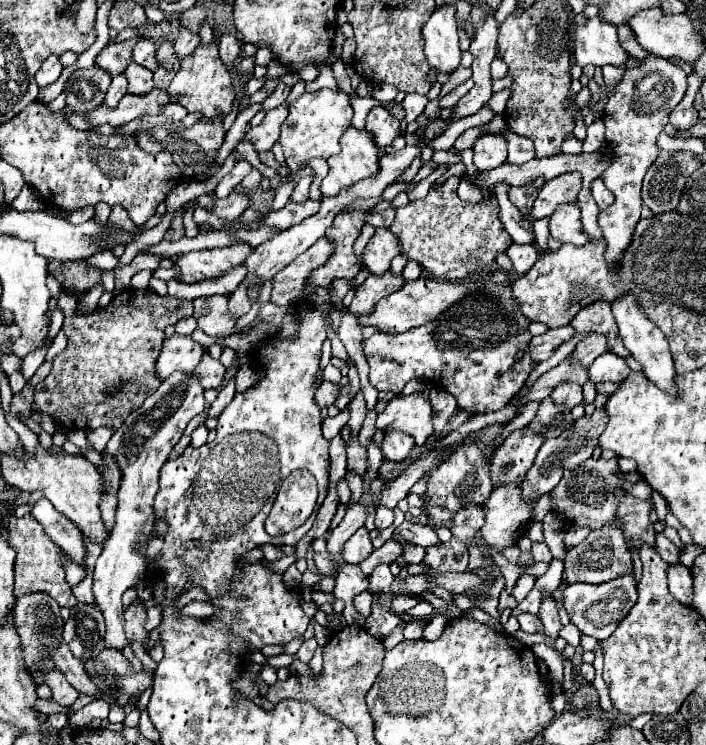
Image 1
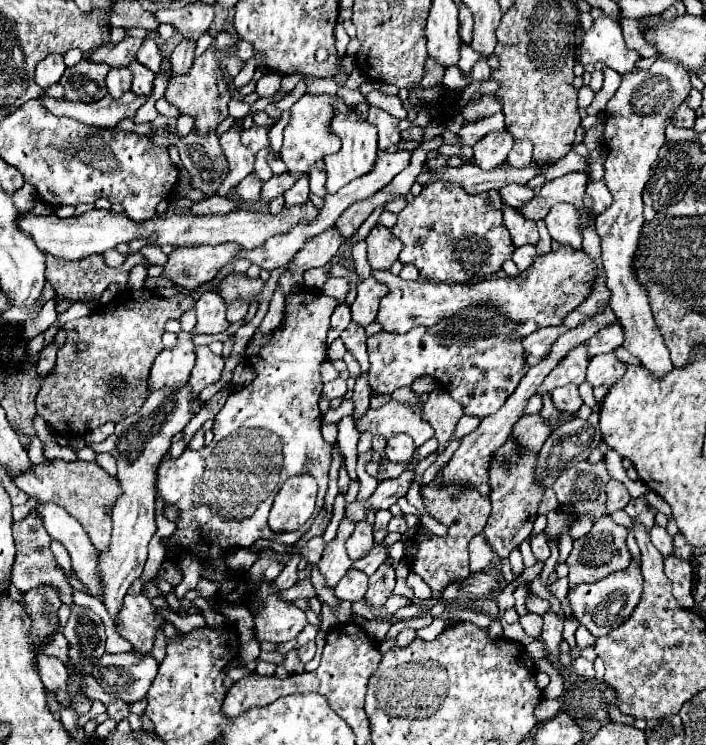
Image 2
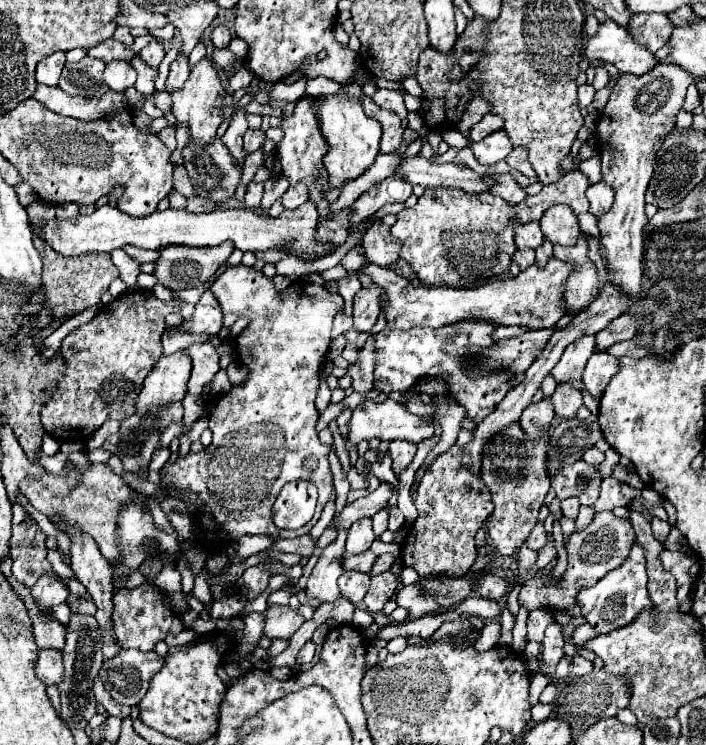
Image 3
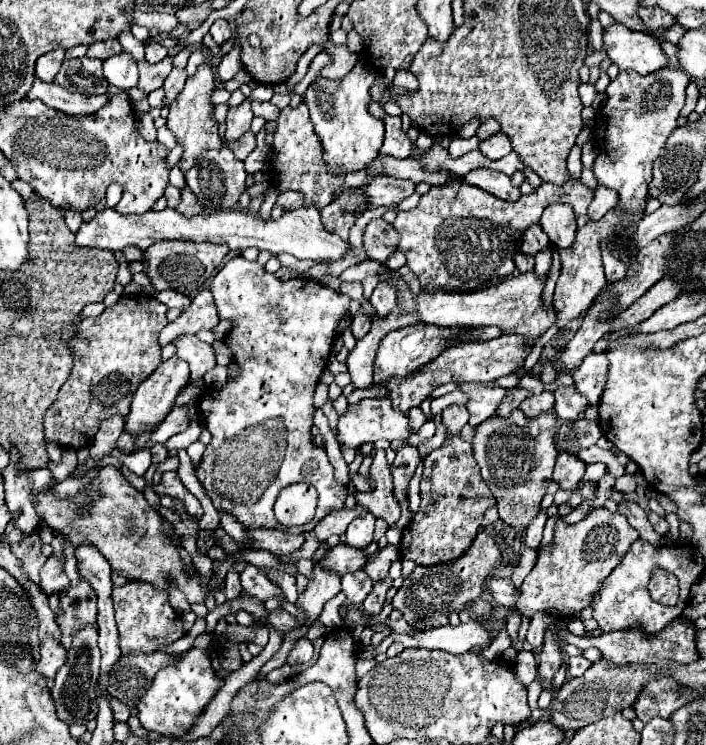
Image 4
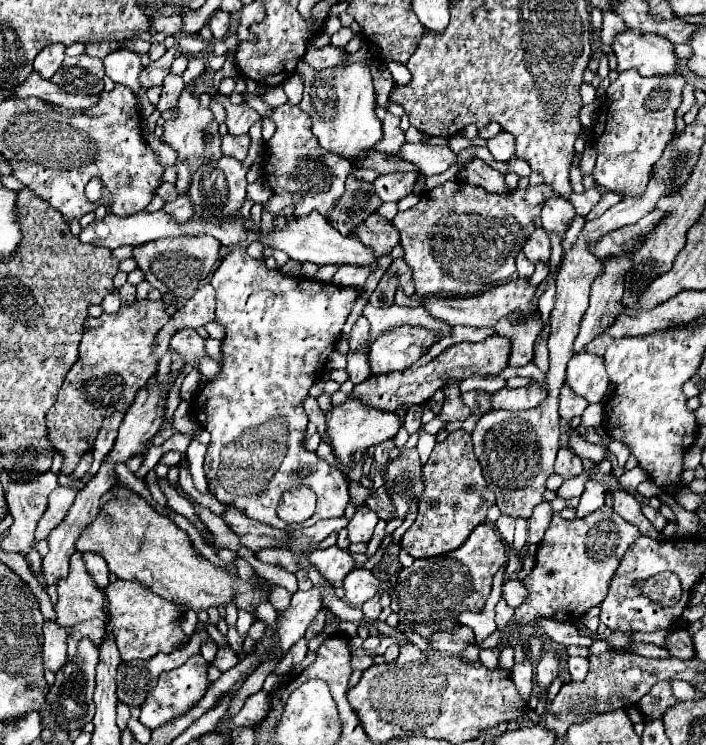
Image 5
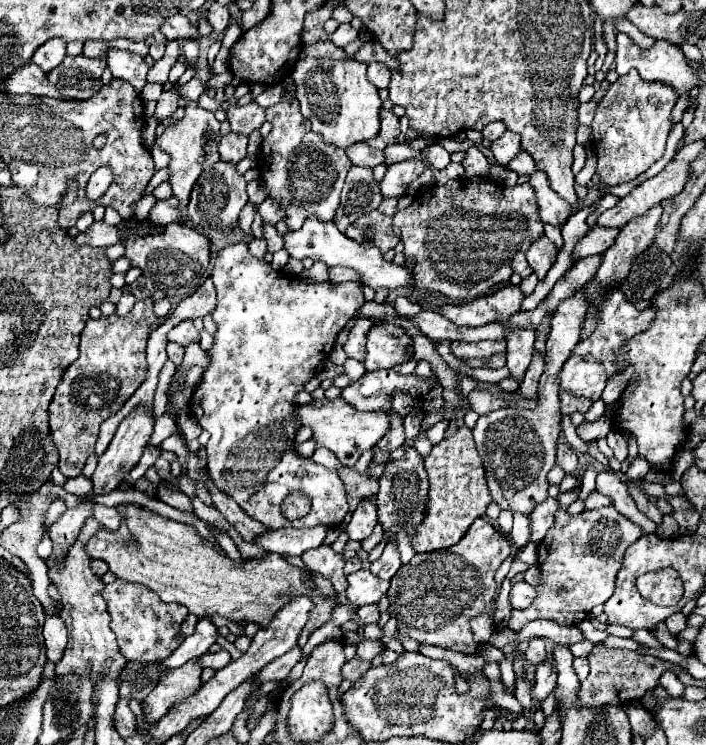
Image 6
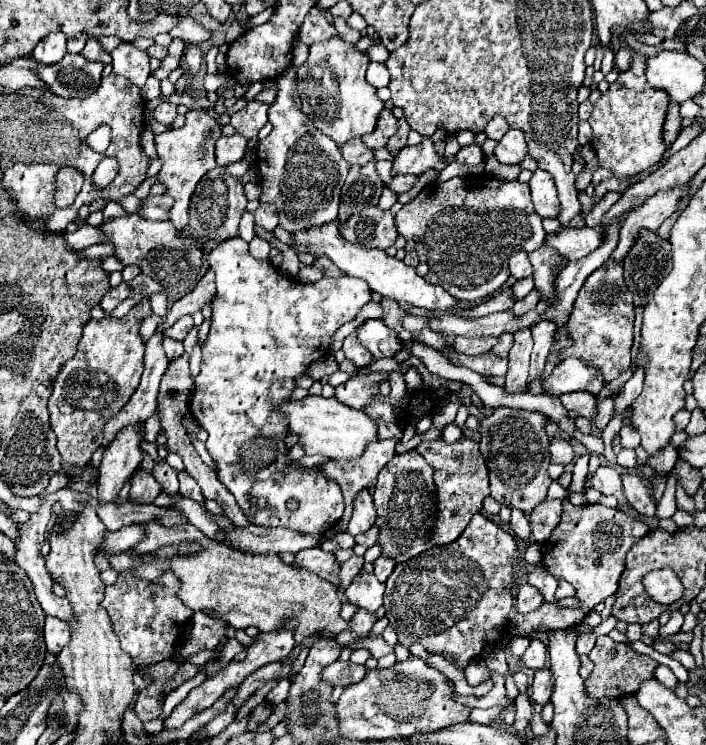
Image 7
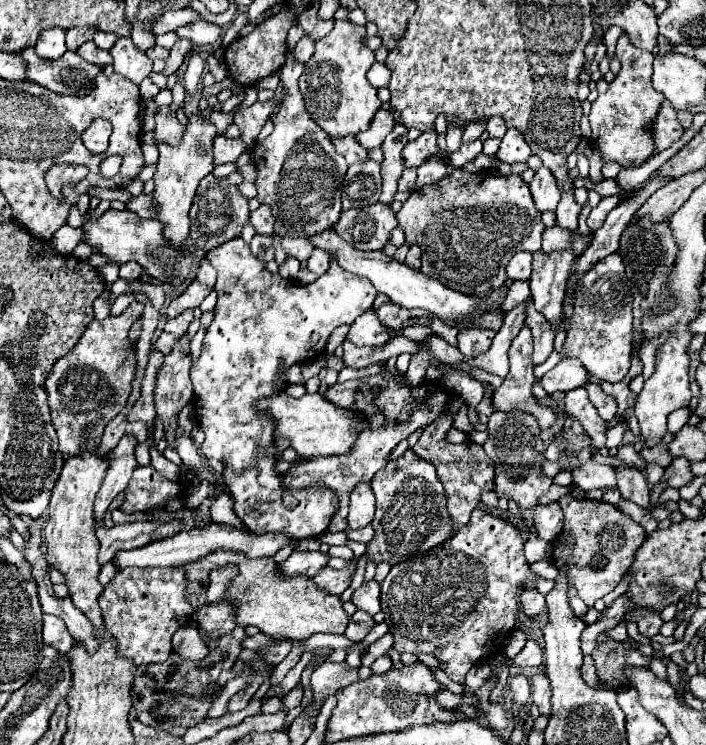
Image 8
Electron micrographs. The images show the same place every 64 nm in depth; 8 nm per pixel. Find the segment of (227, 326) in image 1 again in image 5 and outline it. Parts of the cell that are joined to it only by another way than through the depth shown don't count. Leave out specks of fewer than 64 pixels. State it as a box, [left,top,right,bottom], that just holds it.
[154,284,216,358]

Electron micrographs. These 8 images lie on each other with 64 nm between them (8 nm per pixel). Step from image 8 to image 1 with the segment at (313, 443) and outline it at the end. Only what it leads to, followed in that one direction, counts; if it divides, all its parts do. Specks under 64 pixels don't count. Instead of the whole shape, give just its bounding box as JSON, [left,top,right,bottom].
[376,394,434,446]

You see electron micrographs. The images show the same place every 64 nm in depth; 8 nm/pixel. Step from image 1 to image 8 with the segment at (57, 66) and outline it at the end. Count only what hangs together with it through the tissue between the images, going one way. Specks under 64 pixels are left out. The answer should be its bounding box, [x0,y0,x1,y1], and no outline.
[34,28,66,60]

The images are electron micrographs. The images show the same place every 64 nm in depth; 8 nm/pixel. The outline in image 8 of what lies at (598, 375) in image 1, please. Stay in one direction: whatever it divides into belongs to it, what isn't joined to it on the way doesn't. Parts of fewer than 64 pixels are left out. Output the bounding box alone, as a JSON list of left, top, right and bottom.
[540,358,590,394]

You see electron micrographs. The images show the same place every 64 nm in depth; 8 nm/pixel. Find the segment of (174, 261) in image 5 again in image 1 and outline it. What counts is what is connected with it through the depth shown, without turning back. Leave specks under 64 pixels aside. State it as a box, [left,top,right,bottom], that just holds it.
[176,244,252,284]

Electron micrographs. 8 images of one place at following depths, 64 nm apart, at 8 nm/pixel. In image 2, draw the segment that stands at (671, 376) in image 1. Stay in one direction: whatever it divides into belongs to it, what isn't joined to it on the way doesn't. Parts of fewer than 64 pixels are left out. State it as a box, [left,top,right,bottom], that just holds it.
[596,58,690,378]

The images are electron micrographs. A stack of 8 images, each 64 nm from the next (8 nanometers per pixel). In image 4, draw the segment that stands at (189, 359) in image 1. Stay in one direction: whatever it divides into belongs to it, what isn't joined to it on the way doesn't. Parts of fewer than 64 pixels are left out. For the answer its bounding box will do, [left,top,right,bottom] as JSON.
[124,356,190,436]

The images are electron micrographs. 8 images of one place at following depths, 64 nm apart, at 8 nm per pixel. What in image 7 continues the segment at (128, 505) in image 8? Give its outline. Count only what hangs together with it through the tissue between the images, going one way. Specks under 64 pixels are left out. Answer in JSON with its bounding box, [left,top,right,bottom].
[130,468,162,504]

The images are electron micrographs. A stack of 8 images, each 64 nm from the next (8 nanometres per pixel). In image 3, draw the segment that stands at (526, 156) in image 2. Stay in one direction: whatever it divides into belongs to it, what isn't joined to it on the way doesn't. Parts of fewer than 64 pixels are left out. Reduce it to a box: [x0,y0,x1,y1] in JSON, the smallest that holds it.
[506,148,537,178]

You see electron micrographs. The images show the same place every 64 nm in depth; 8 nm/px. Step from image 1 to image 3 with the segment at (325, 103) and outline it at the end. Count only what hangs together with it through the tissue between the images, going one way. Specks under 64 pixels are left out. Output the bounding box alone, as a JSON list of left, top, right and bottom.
[276,96,328,202]

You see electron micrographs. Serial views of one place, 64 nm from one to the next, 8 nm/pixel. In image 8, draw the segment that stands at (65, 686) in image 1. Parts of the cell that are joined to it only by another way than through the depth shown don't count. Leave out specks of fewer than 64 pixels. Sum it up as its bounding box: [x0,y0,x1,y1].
[44,614,74,652]

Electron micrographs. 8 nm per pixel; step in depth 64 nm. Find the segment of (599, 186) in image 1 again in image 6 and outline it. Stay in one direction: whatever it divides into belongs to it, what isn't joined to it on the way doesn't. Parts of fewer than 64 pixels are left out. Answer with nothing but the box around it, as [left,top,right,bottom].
[588,194,618,226]

